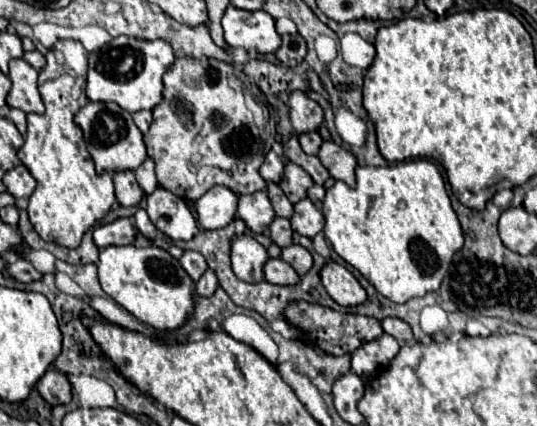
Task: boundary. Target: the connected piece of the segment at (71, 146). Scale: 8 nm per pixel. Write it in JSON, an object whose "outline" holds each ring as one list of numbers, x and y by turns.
{"outline":[[57,40,55,44,57,46,49,48,45,54,45,66,39,70,39,92,45,112,27,114,25,144,19,148,17,156,37,180,27,208,33,228,47,242,77,248,83,234,111,210,115,188,109,172,95,172,81,128,73,122,77,110,89,102,85,96,87,50,77,40]]}

